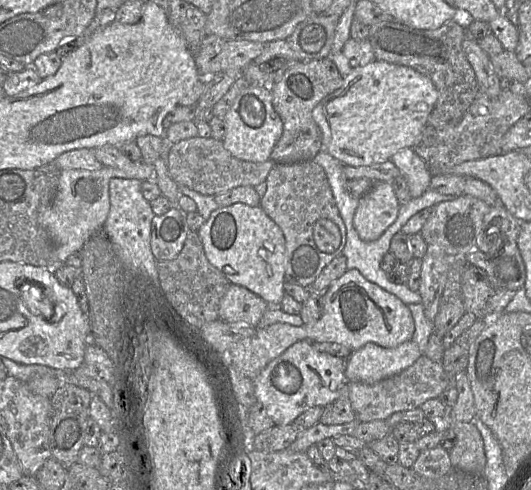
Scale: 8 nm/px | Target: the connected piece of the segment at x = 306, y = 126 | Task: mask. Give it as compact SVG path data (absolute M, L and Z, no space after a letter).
M331 58L300 62L288 69L272 85L272 104L283 122L283 133L275 144L270 159L274 163L296 163L313 160L322 149L322 133L312 117L313 109L328 95L338 90L344 81Z

